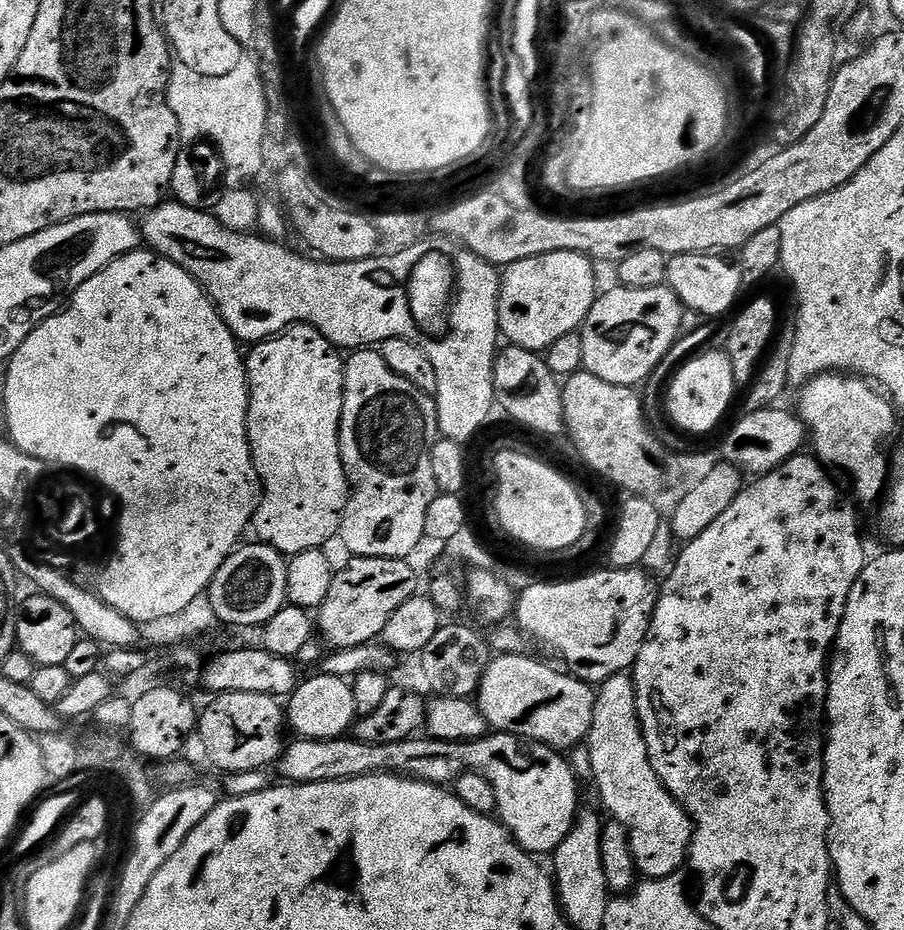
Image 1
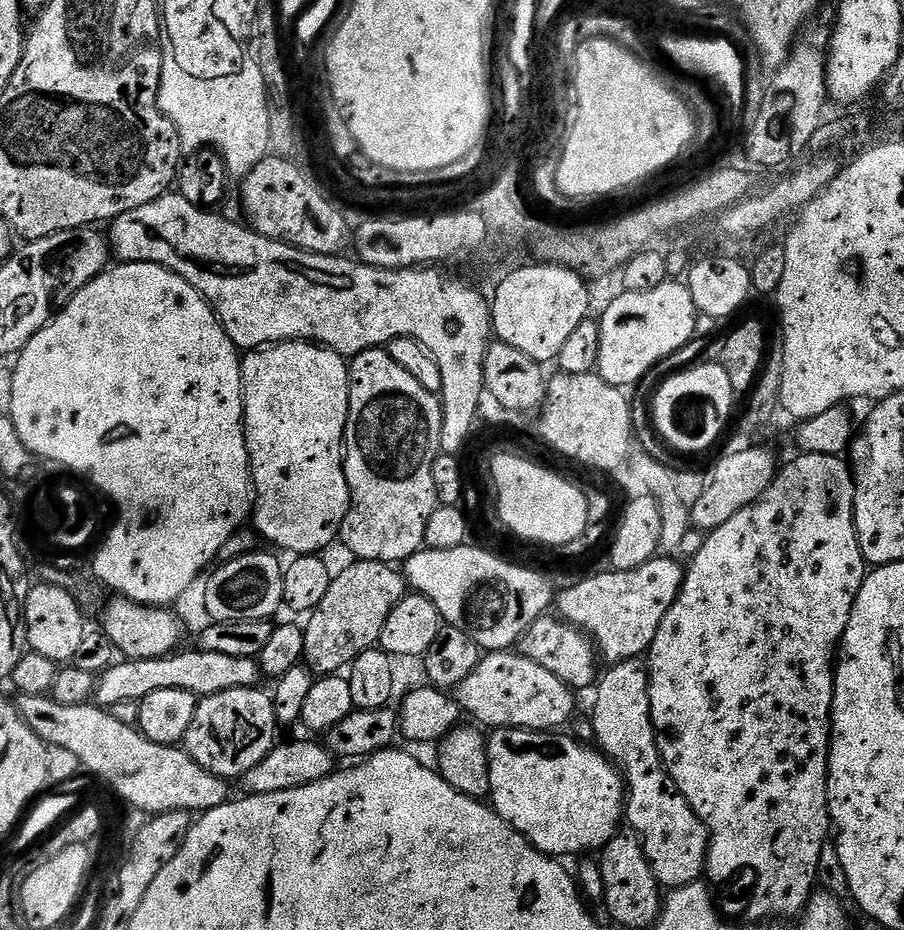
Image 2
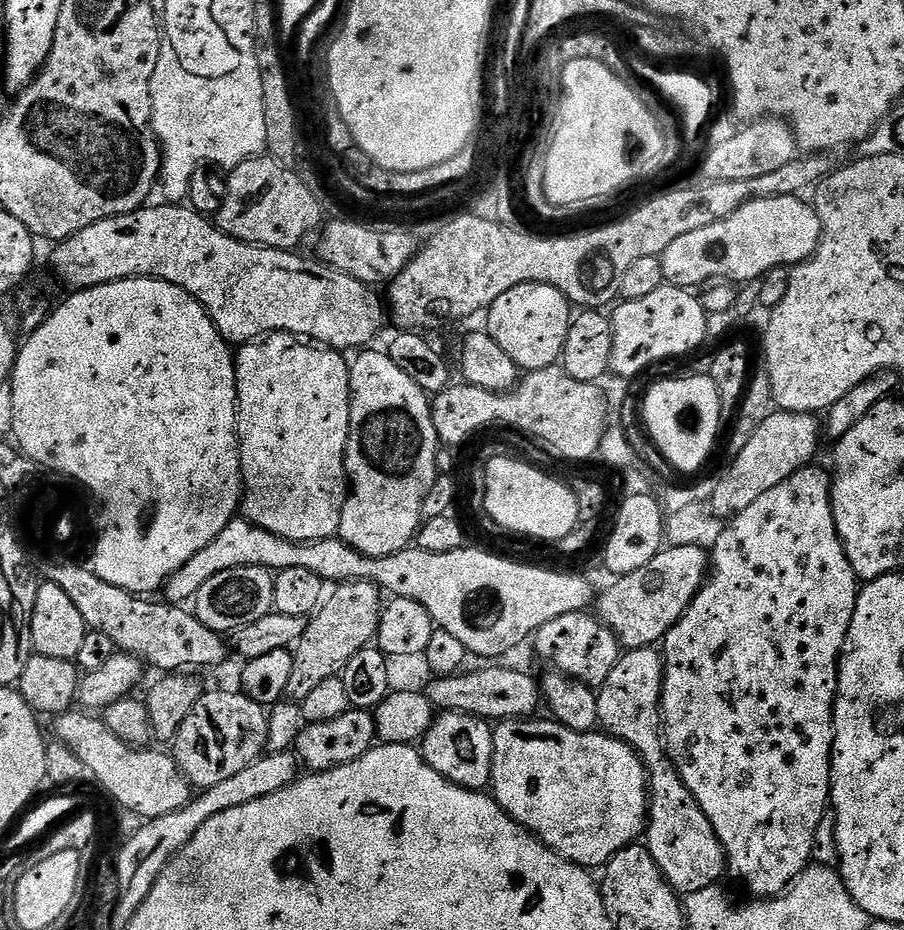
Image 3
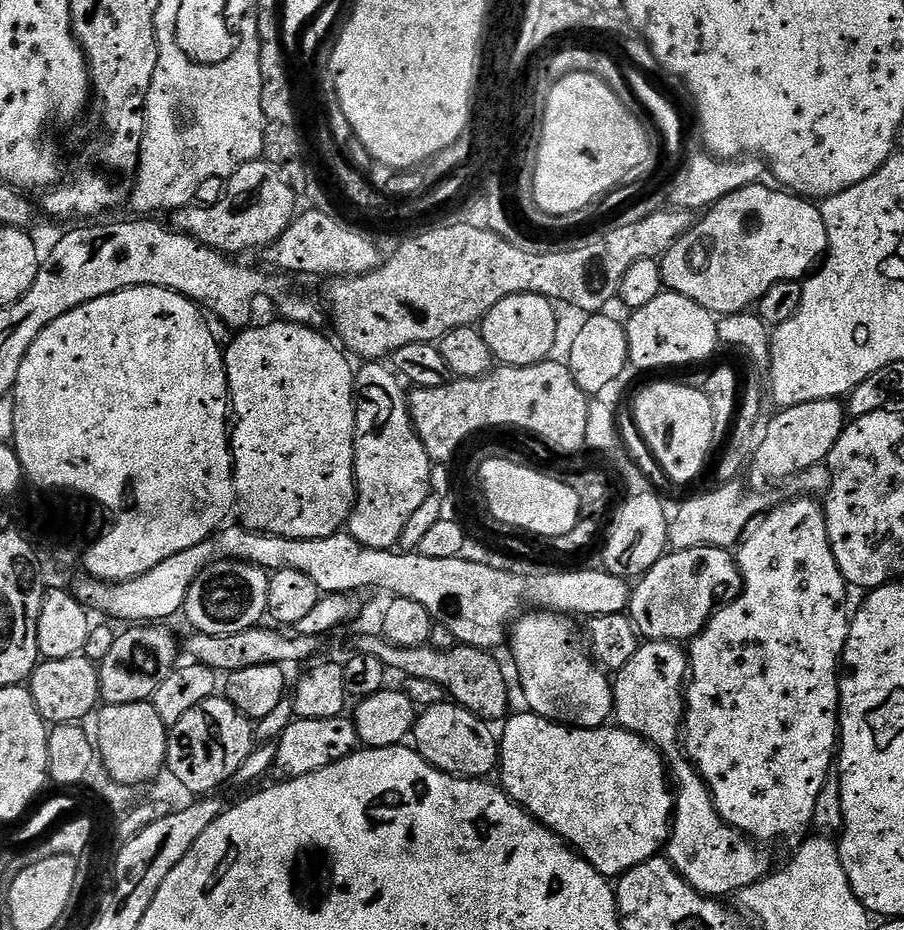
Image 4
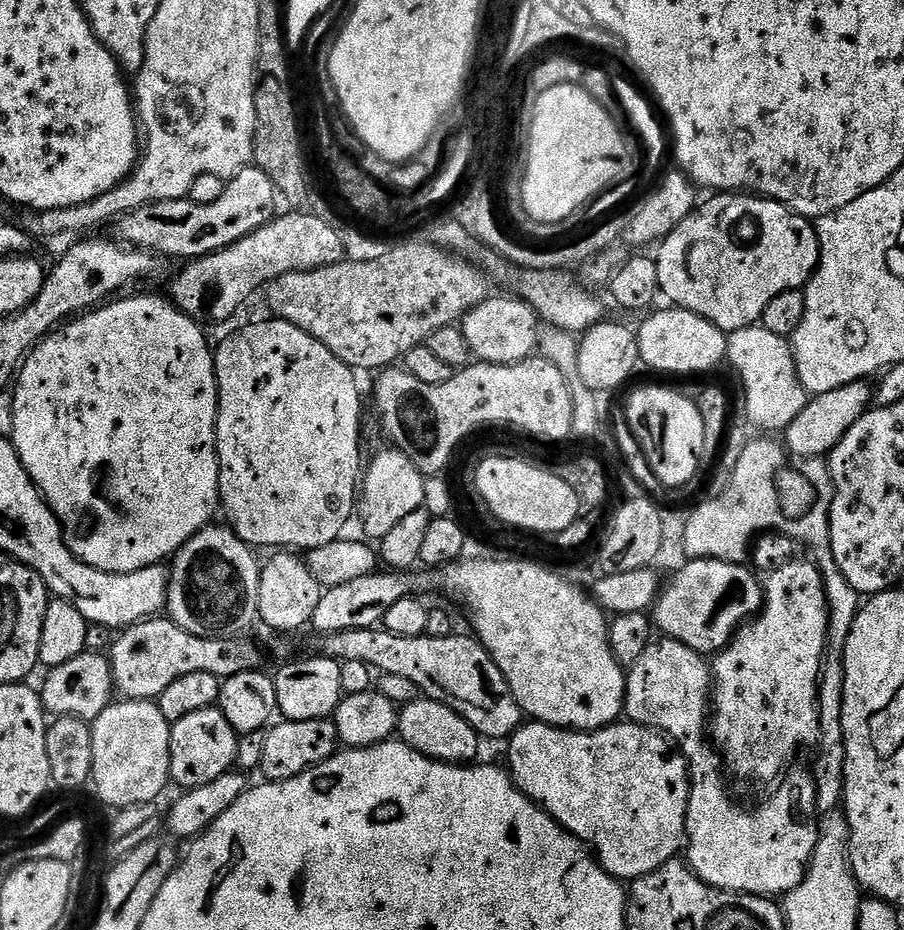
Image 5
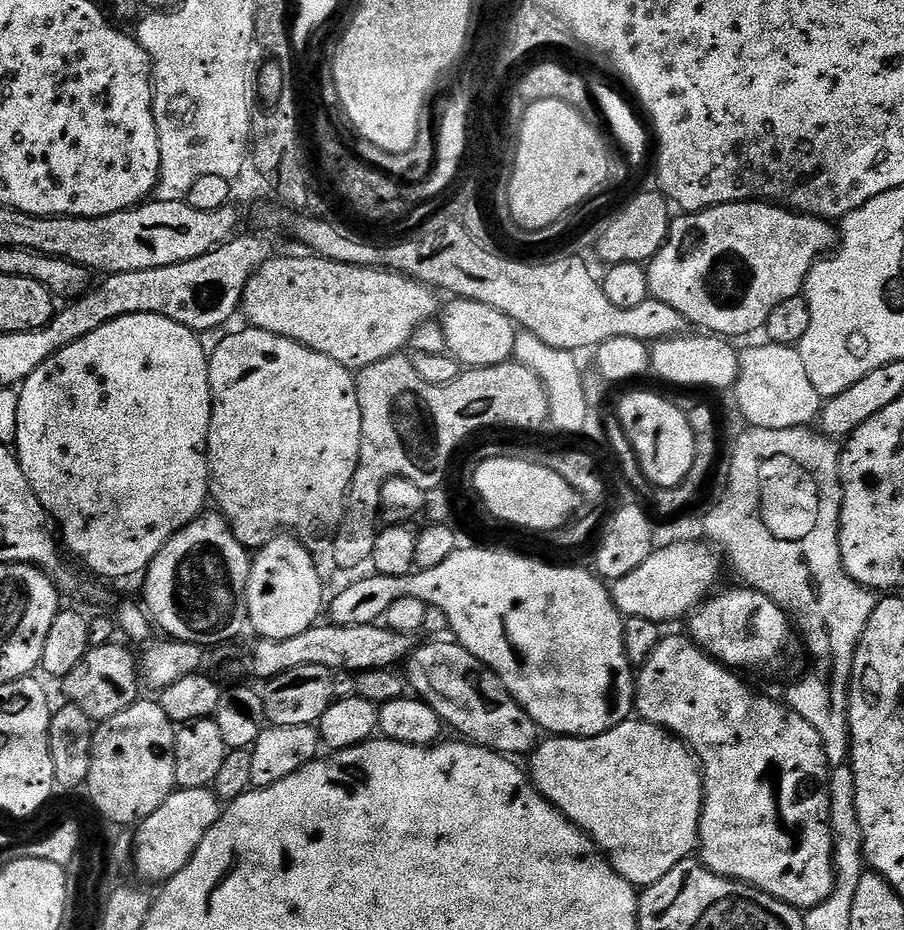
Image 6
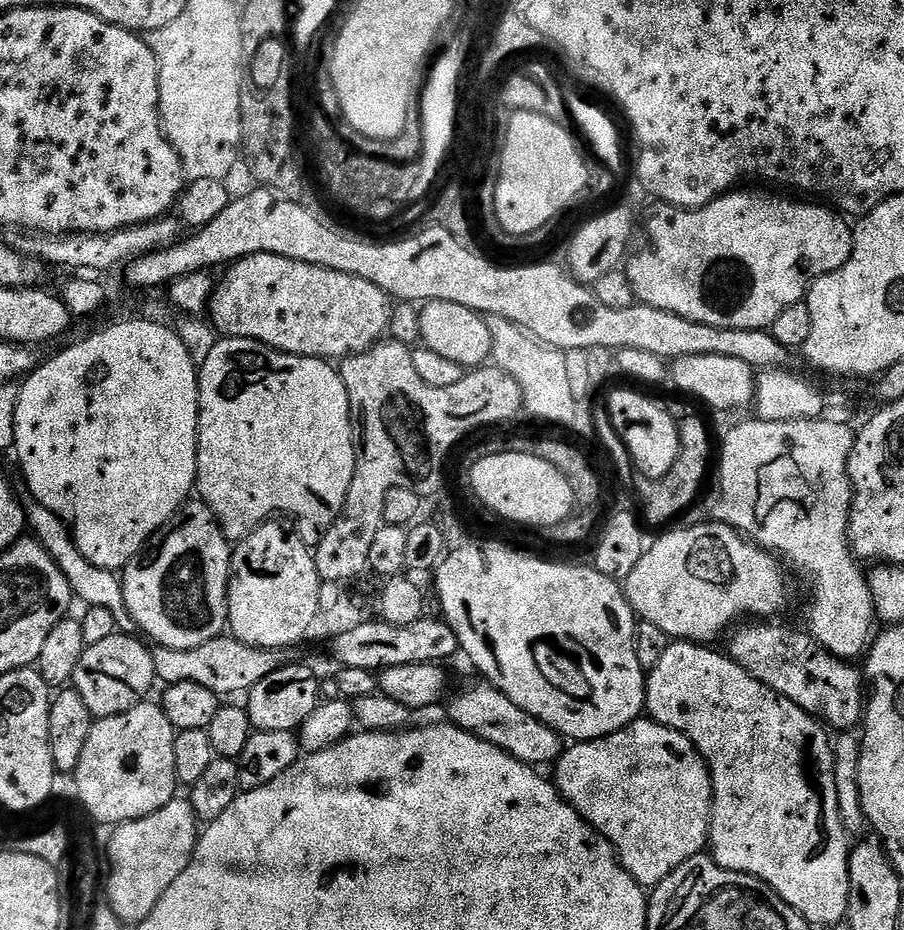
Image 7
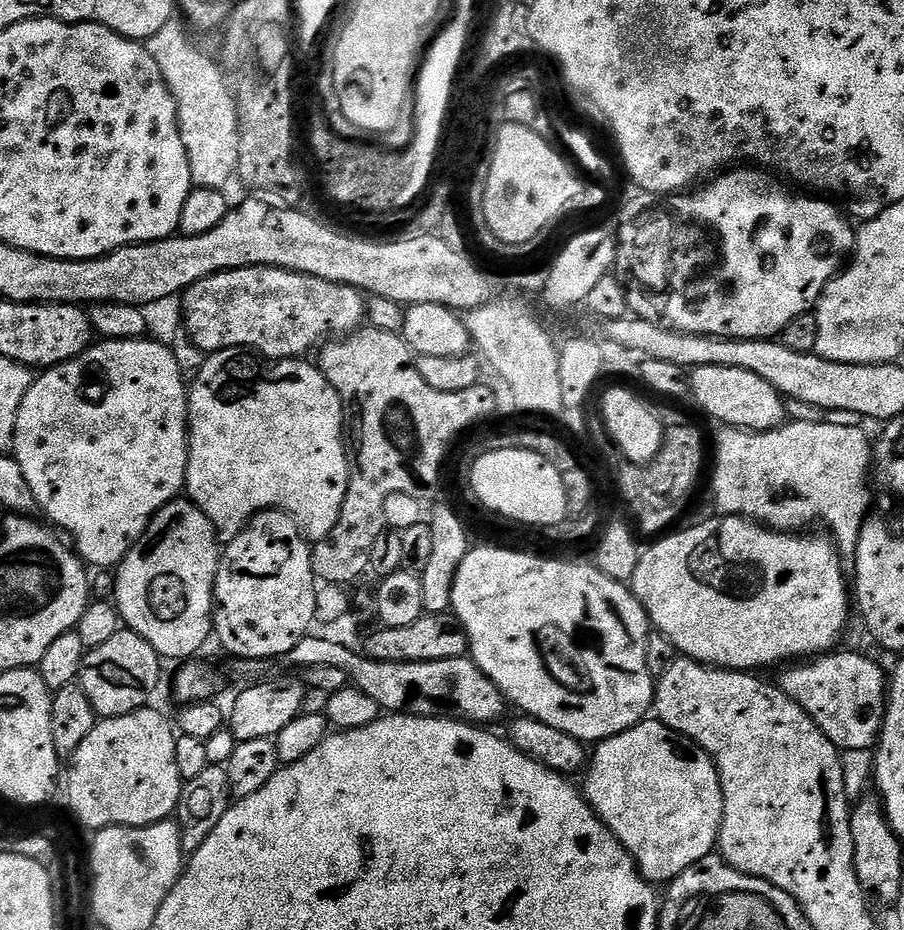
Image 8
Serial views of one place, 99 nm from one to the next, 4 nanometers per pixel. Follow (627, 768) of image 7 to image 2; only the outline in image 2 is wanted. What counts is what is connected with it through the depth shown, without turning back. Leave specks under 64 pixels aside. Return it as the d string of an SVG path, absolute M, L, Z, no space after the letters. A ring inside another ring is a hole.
M497 728L487 737L488 765L490 766L490 804L498 815L503 818L517 832L527 838L539 852L545 852L553 858L564 856L580 856L583 852L599 853L600 849L610 842L610 838L621 831L622 821L626 816L626 785L619 768L604 755L603 752L592 746L585 746L571 735L560 736L559 731L532 732L529 728Z

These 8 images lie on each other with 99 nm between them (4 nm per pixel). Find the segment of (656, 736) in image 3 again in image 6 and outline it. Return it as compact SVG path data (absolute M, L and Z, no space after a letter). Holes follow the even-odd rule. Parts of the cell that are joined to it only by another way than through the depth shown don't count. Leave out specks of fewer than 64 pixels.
M665 635L650 654L644 664L639 665L636 682L635 711L639 719L649 720L651 724L659 724L668 729L674 736L679 736L699 759L700 771L704 774L704 805L700 815L700 842L698 856L704 865L714 874L728 876L732 880L740 880L744 884L752 884L758 890L791 904L793 908L807 910L818 906L832 892L836 885L836 870L832 862L834 841L832 838L832 815L830 814L830 794L828 793L828 777L830 765L822 750L822 738L818 738L818 730L806 722L797 712L792 711L787 703L771 700L768 696L759 696L744 680L739 680L737 673L725 668L719 660L713 660L708 653L702 651L687 635Z

